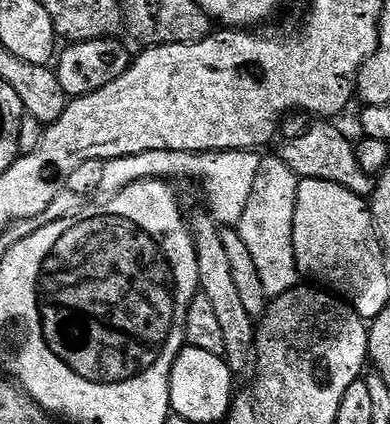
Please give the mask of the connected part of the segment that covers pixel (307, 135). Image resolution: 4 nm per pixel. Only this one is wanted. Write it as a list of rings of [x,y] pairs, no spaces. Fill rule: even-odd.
[[[312,120],[309,126],[304,126],[293,138],[284,142],[284,147],[278,150],[278,157],[284,161],[299,179],[329,181],[340,185],[358,197],[371,199],[374,189],[373,175],[362,172],[362,164],[358,164],[358,156],[353,139],[348,139],[338,127],[332,126],[328,120]]]

